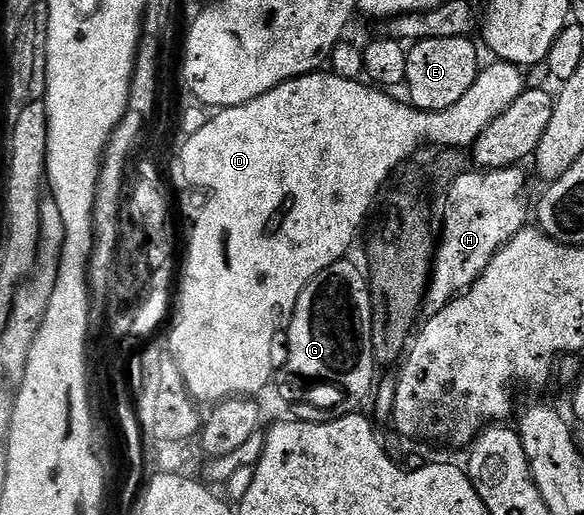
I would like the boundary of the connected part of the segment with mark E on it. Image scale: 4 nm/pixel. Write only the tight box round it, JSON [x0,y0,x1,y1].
[405,36,481,112]

